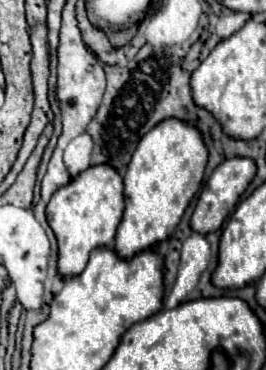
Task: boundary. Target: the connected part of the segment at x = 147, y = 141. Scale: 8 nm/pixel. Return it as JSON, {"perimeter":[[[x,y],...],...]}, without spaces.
{"perimeter":[[[162,120],[142,136],[124,174],[126,206],[114,242],[114,252],[118,252],[122,260],[130,260],[130,256],[136,256],[146,248],[156,248],[174,234],[184,210],[202,184],[206,162],[208,150],[200,132],[180,120]]]}

